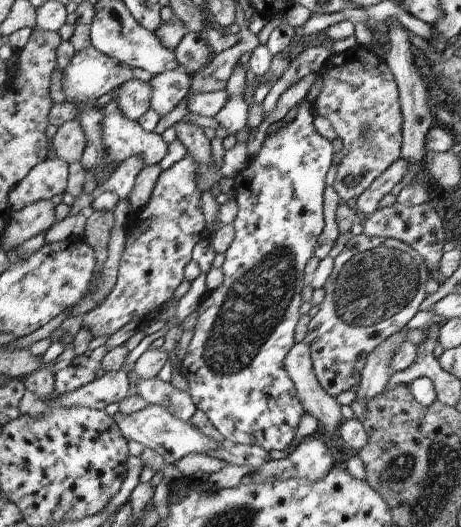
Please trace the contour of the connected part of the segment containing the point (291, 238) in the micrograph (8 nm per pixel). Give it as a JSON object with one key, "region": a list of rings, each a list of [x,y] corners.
{"region":[[[300,102],[300,108],[293,121],[285,123],[275,132],[269,133],[262,143],[256,155],[249,159],[246,170],[255,172],[250,178],[243,190],[235,192],[235,200],[239,212],[233,221],[235,229],[233,242],[225,252],[223,263],[224,283],[217,289],[208,292],[206,297],[198,304],[197,323],[193,329],[193,337],[187,348],[182,361],[181,372],[187,378],[189,383],[189,392],[192,401],[199,410],[203,410],[209,418],[211,424],[219,430],[230,444],[257,445],[264,448],[268,453],[271,450],[287,450],[291,446],[291,438],[295,438],[297,426],[303,416],[307,414],[306,407],[303,406],[298,387],[292,381],[291,375],[287,372],[285,360],[291,349],[299,344],[299,326],[303,326],[303,306],[307,306],[307,285],[310,281],[310,275],[307,273],[307,266],[315,262],[315,253],[319,244],[319,236],[325,230],[325,190],[333,177],[329,176],[331,166],[336,164],[338,156],[341,155],[341,145],[338,141],[331,141],[331,138],[323,137],[323,130],[315,126],[314,110],[311,110],[309,102]]]}

